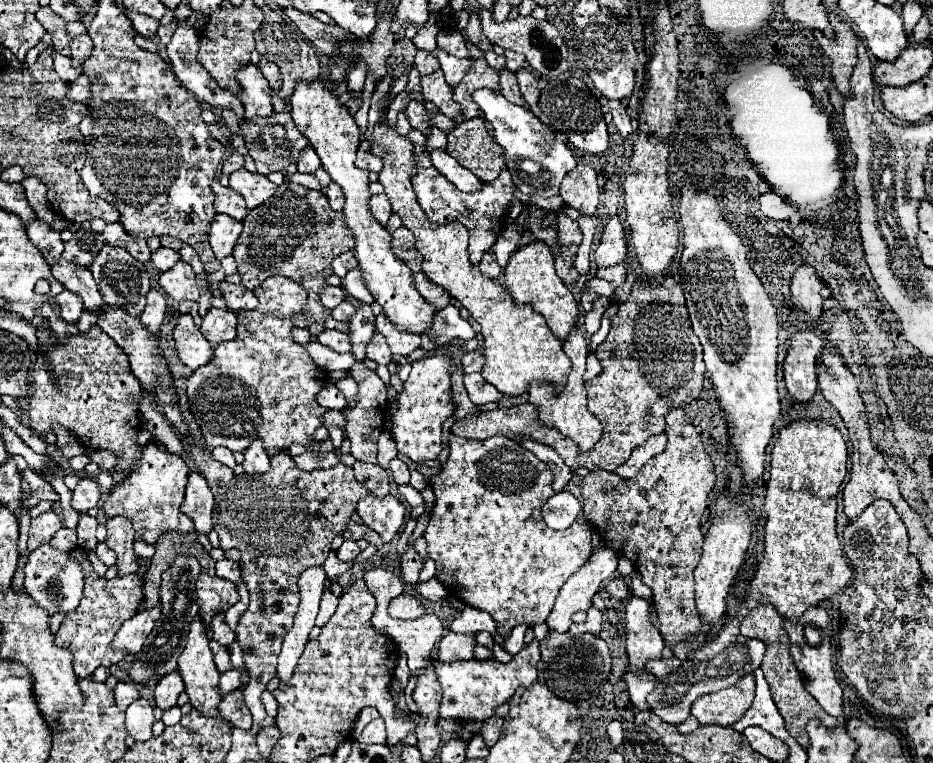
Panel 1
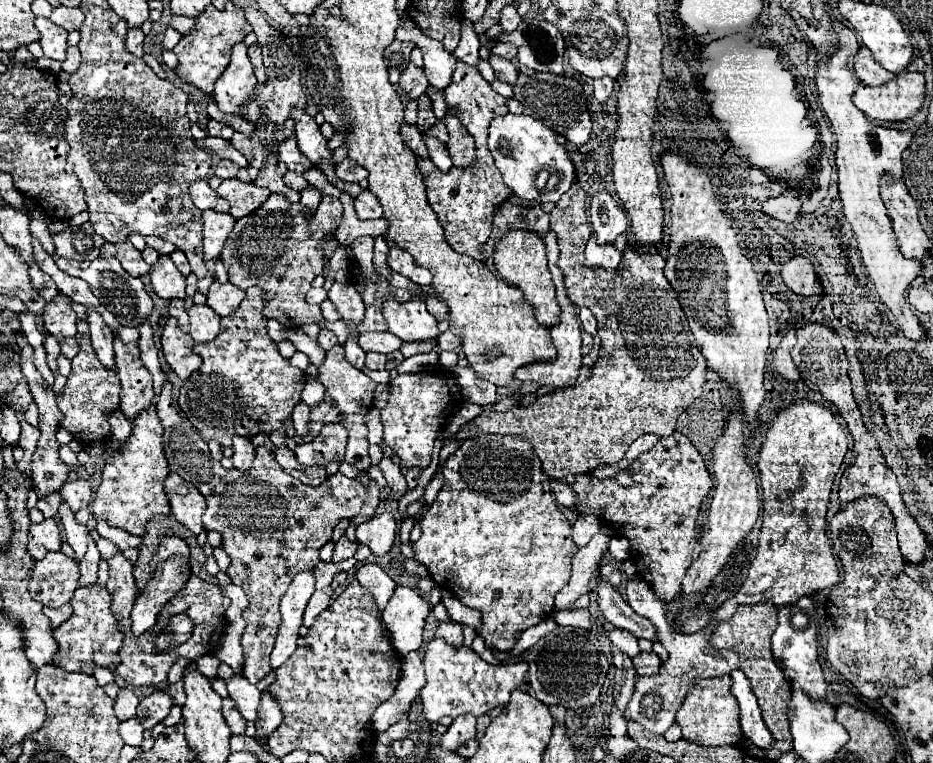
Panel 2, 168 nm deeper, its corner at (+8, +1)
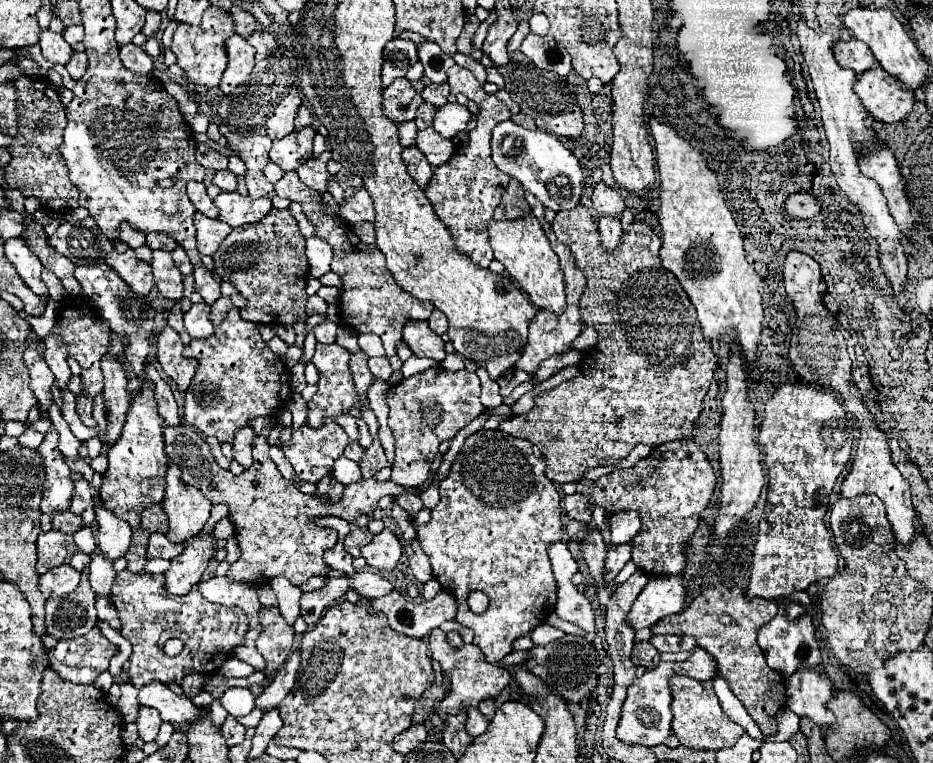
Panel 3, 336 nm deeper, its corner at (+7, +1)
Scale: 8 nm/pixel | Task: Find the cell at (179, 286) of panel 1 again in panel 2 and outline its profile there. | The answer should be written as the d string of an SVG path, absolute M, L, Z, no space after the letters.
M161 255L159 261L151 267L151 287L163 299L185 299L185 277L177 271L175 263Z

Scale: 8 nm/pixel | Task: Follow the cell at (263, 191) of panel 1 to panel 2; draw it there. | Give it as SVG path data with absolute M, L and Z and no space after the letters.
M237 177L225 179L217 187L217 193L231 203L229 215L233 219L241 219L241 217L249 215L251 211L261 207L265 203L265 199L271 195L271 191L265 191L265 187L257 187L255 183L239 181Z

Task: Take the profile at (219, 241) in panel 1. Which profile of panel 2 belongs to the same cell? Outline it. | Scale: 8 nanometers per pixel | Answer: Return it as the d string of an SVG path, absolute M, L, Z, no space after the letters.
M205 211L203 213L203 255L205 261L219 259L227 235L231 233L235 219L227 213Z

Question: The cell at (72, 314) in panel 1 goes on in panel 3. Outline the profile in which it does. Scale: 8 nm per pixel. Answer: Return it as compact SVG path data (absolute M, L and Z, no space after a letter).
M48 335L44 339L44 343L46 343L46 363L48 363L48 367L52 369L52 373L56 377L56 387L60 391L66 391L68 389L68 381L72 377L70 367L66 363L68 347L58 335Z

